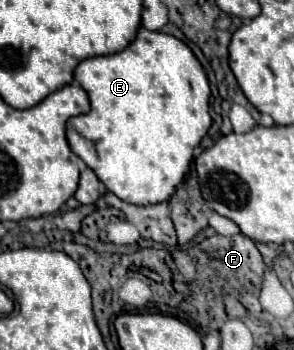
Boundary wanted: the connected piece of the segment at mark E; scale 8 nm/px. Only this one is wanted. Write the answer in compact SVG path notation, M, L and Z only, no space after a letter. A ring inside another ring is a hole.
M142 26L124 50L82 60L74 70L74 80L90 98L90 110L70 118L66 124L66 138L74 154L78 154L120 200L140 206L170 200L176 186L190 170L194 148L212 124L208 114L208 76L192 50L170 34L150 32Z

